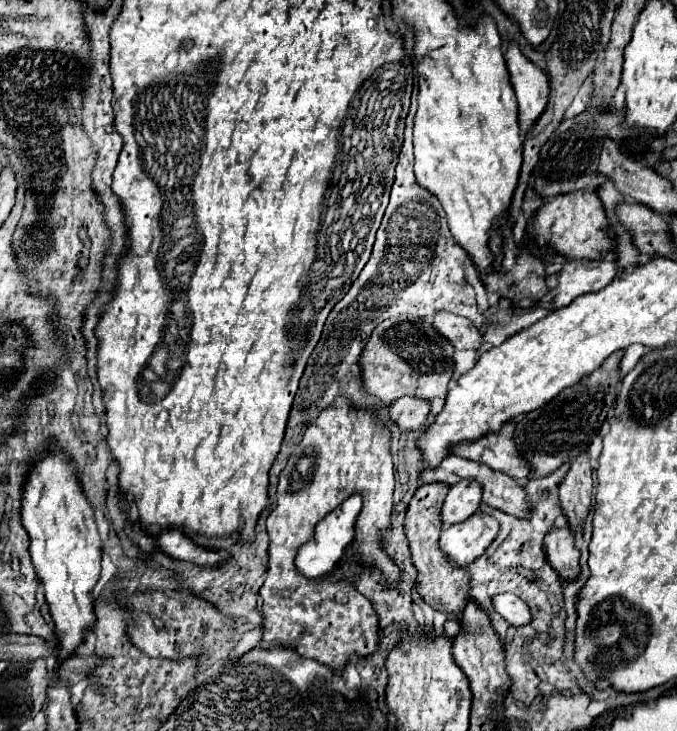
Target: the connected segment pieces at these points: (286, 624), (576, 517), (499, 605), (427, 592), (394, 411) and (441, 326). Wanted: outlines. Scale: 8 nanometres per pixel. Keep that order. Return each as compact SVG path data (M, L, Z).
M336 398L332 406L308 426L302 442L290 454L286 468L280 472L278 502L266 518L270 536L270 560L266 580L260 586L264 634L262 646L280 644L300 652L304 658L314 658L334 672L342 672L352 656L366 658L380 648L380 630L376 608L370 598L364 598L348 578L334 578L332 574L320 578L304 578L296 570L296 550L314 536L314 526L324 520L336 506L352 494L360 494L364 506L354 526L354 542L350 552L356 554L362 568L376 566L384 576L386 586L396 586L402 572L400 566L384 554L380 538L384 526L392 516L394 468L388 452L390 434L378 420L362 410L348 406L346 398Z
M584 452L572 462L570 470L566 472L560 484L560 506L572 530L578 530L582 526L582 520L590 510L590 498L592 498L592 466L590 454Z
M496 594L492 602L494 602L494 612L504 616L510 626L522 626L530 622L530 610L524 604L524 600L518 598L516 594Z
M434 482L434 484L422 484L416 494L410 500L410 506L406 510L406 518L404 518L404 530L406 530L406 538L410 542L410 552L412 552L412 560L414 566L418 568L418 592L420 596L430 602L434 608L444 608L448 616L454 616L460 620L460 614L464 610L464 606L468 604L468 598L472 598L468 592L468 582L470 576L464 568L460 566L452 566L448 556L438 548L438 538L440 538L440 526L442 522L438 520L440 514L440 506L446 498L450 486L444 486L444 482Z
M398 398L390 404L390 418L396 422L400 430L416 432L426 426L426 416L430 412L430 402L424 402L420 398Z
M446 310L436 312L434 320L432 320L432 328L436 332L440 332L444 338L448 338L448 342L454 348L478 350L482 346L478 328L474 328L470 320L466 320L462 316L456 316L452 312L446 312Z

